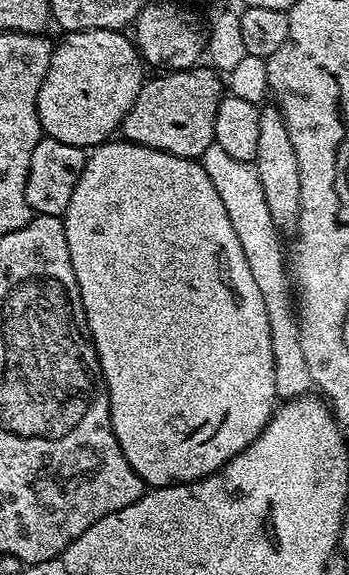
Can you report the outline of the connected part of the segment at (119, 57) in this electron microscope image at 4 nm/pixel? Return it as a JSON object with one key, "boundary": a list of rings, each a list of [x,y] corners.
{"boundary":[[[83,29],[80,33],[67,32],[63,36],[66,38],[55,44],[52,63],[48,63],[38,96],[38,118],[45,136],[89,151],[111,140],[121,130],[124,115],[128,115],[132,103],[136,103],[136,95],[140,95],[144,84],[144,62],[135,42],[126,35],[116,29]]]}

